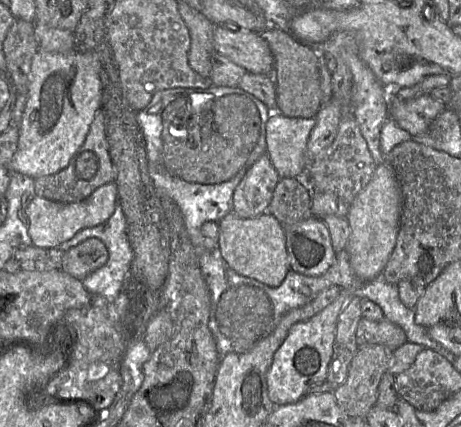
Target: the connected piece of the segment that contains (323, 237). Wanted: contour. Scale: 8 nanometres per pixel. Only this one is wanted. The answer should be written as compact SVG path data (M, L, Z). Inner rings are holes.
M313 215L309 218L284 227L289 269L309 277L324 274L334 263L336 252L325 222Z

